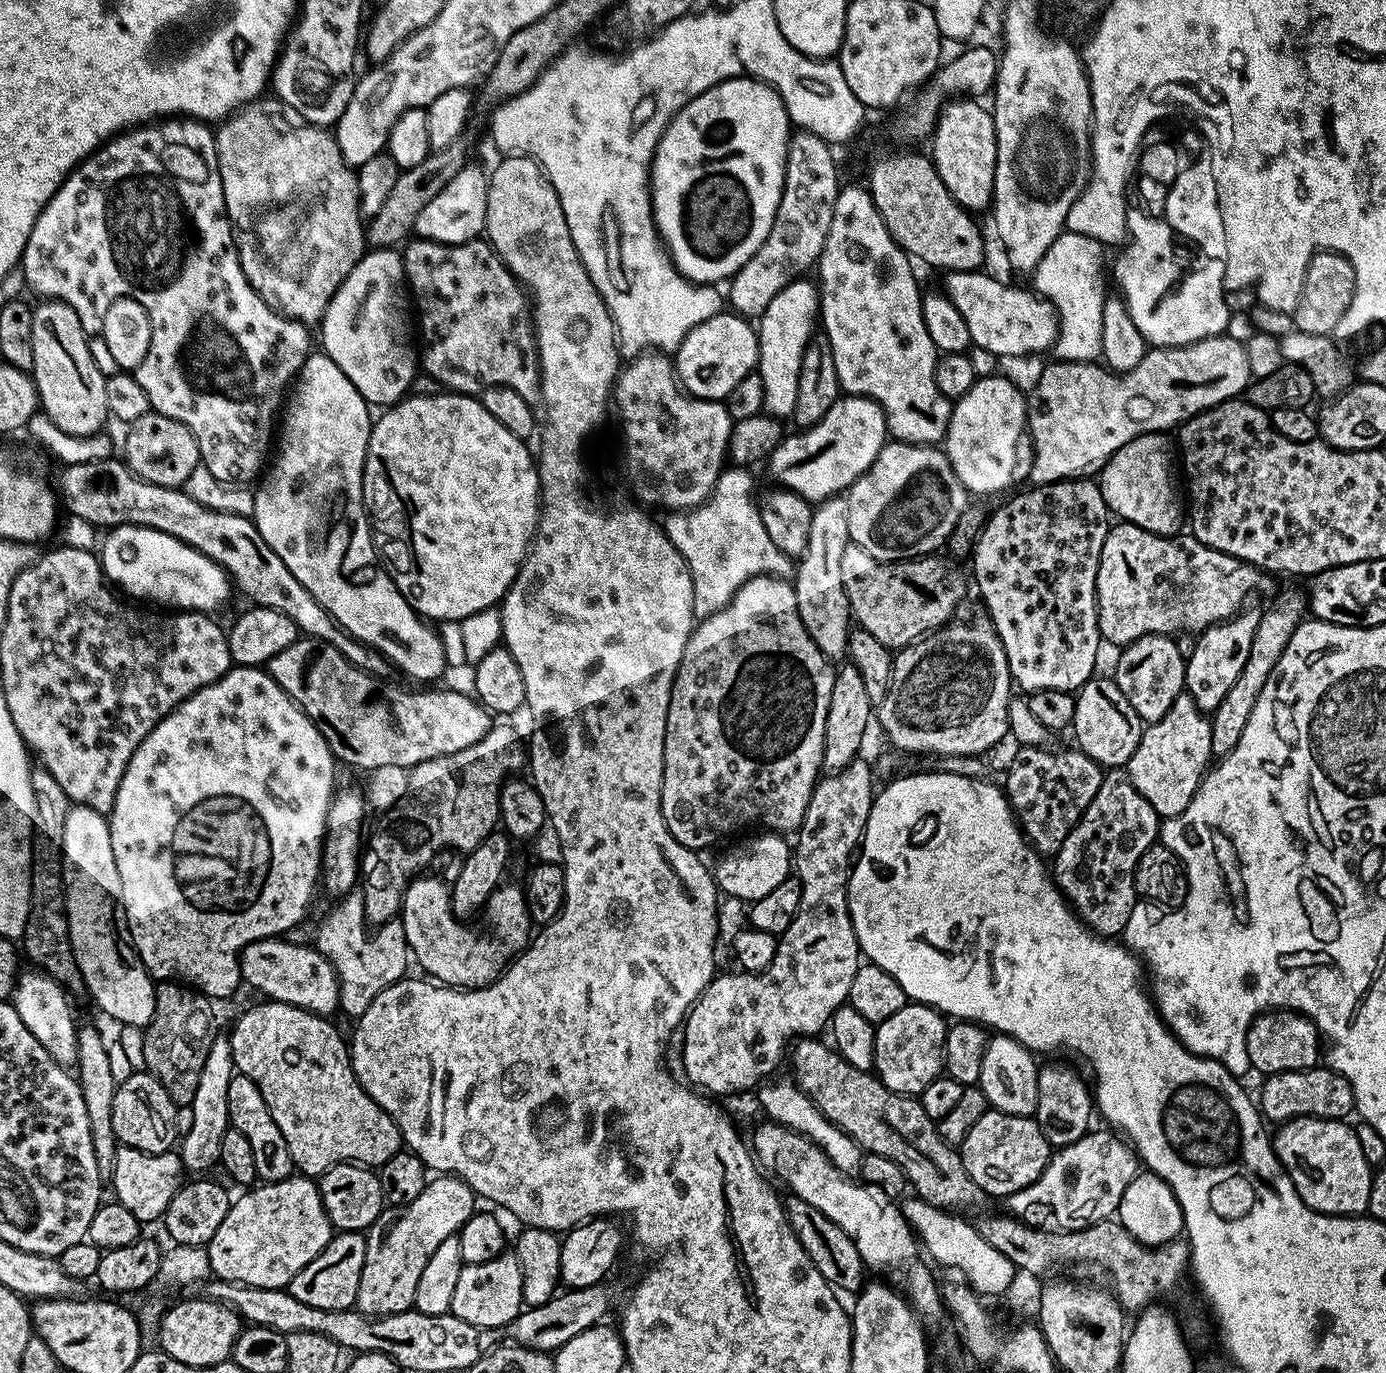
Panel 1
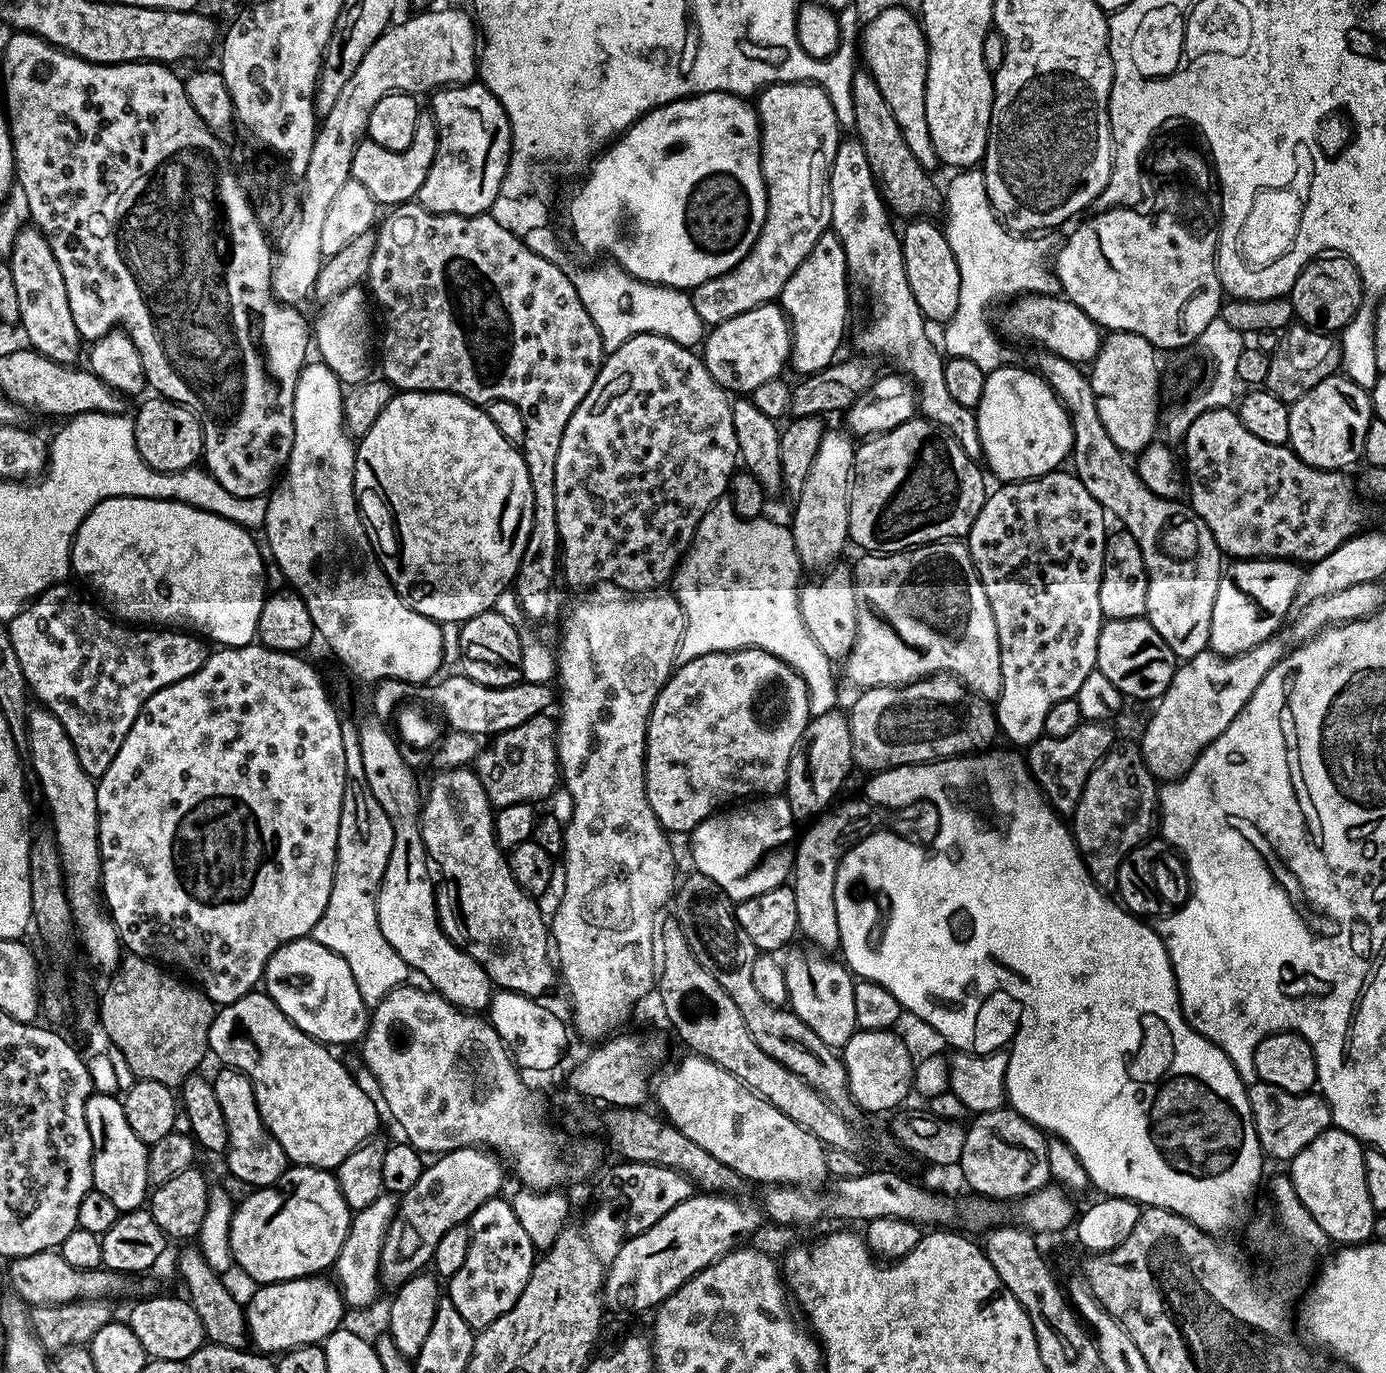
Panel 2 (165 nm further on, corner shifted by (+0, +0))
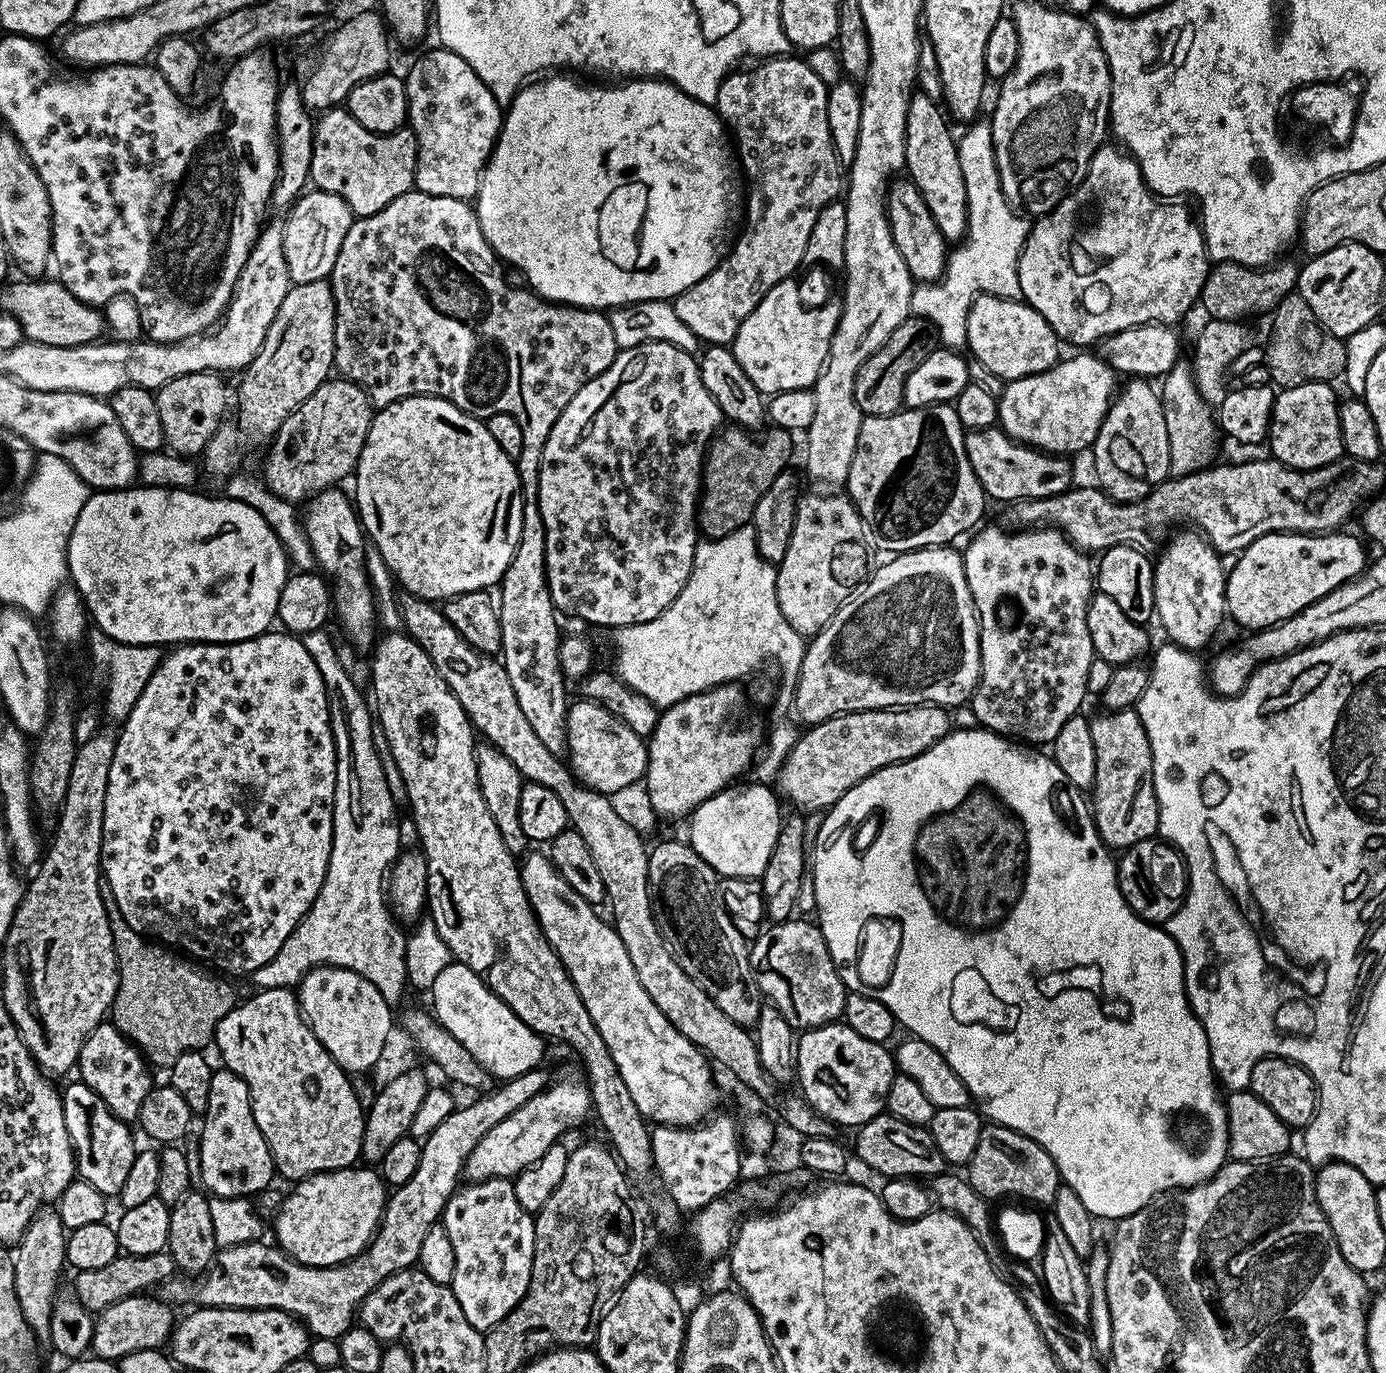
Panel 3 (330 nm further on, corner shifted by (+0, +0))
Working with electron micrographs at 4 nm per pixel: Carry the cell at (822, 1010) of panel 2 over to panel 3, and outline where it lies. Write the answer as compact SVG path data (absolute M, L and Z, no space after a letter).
M789 918L765 927L750 944L750 955L754 969L754 979L760 987L760 995L767 1003L773 1004L792 1024L793 1029L807 1030L820 1028L824 1024L839 1021L844 1015L844 1003L848 997L842 978L830 958L824 936L811 919Z

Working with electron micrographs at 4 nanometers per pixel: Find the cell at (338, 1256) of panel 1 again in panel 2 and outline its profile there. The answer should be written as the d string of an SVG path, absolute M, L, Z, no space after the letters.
M323 1275L303 1276L277 1284L262 1284L255 1290L252 1301L246 1304L246 1319L251 1343L261 1353L283 1354L291 1348L307 1344L323 1345L328 1336L345 1323L346 1305L339 1287Z

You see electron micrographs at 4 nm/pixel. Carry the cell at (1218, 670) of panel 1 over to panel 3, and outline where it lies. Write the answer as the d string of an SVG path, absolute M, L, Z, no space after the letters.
M1347 531L1321 532L1271 532L1258 538L1235 557L1236 565L1231 565L1224 582L1224 603L1229 617L1232 616L1244 630L1271 628L1273 624L1282 622L1298 610L1310 606L1318 598L1330 594L1338 586L1360 575L1366 567L1364 548L1360 545L1361 537L1347 536Z

